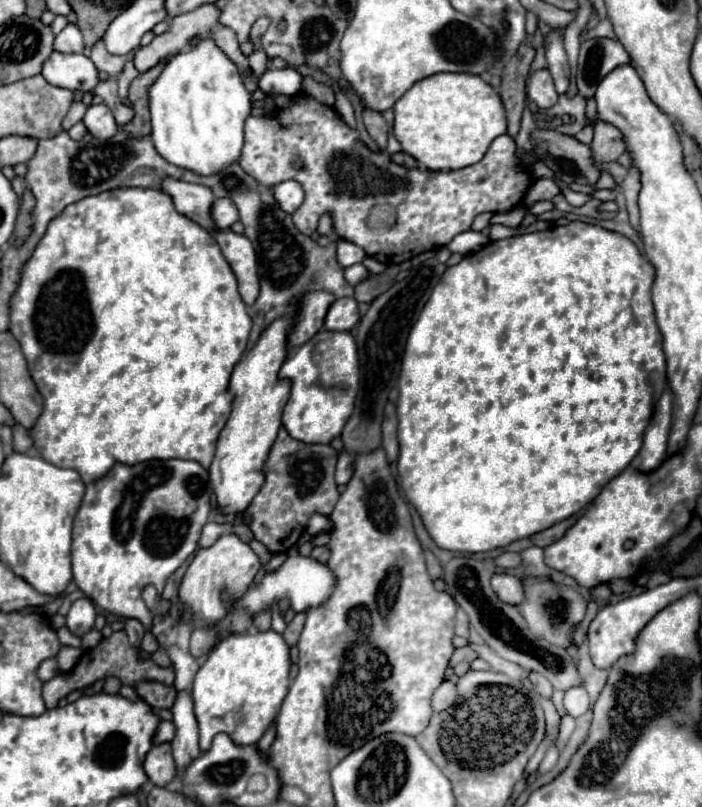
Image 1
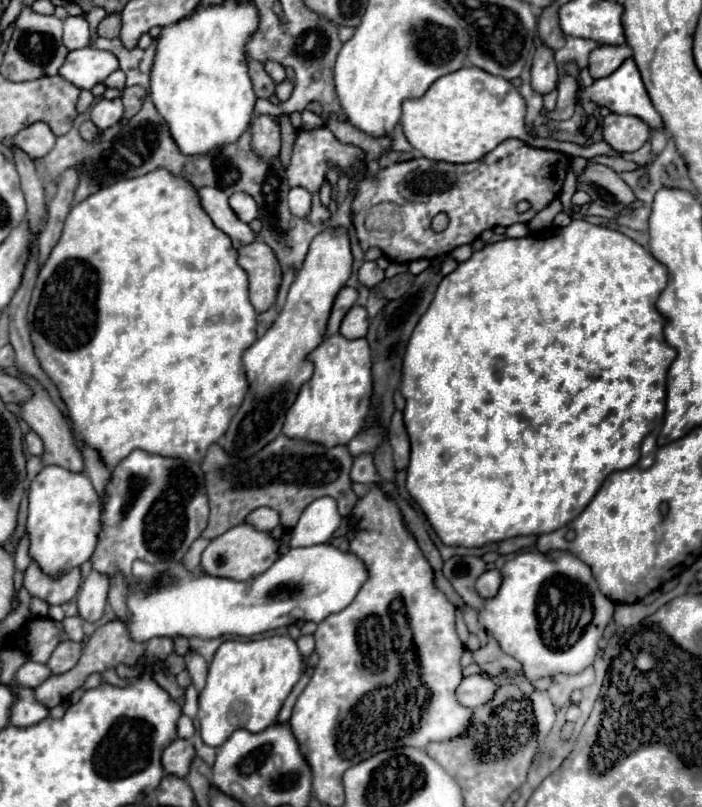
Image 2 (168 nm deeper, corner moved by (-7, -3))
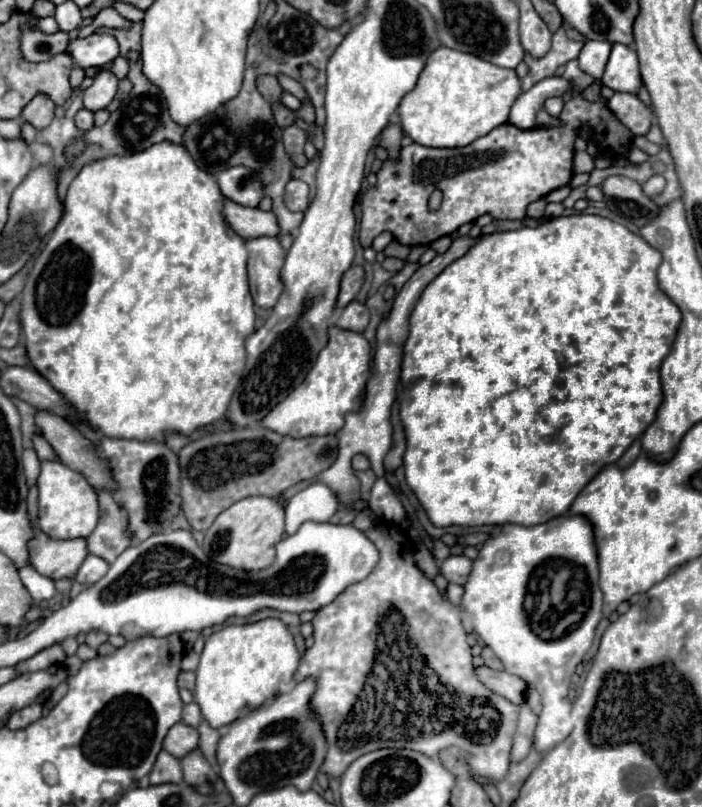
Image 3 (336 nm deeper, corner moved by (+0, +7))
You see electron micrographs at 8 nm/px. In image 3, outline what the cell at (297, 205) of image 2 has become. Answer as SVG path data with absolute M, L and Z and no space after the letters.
M291 180L285 188L285 206L291 212L305 212L309 206L309 186L303 180Z

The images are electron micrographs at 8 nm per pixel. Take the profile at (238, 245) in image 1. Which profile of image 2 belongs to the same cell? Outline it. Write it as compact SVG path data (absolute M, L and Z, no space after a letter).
M252 242L238 248L238 264L248 272L250 302L256 312L264 312L274 304L280 286L280 266L274 252L264 242Z

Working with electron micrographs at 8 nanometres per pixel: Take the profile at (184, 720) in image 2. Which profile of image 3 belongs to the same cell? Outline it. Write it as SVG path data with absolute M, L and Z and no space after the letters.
M195 702L183 706L183 722L185 722L185 724L189 724L189 726L199 726L201 720L203 720L203 718L201 718L201 708L199 708Z

